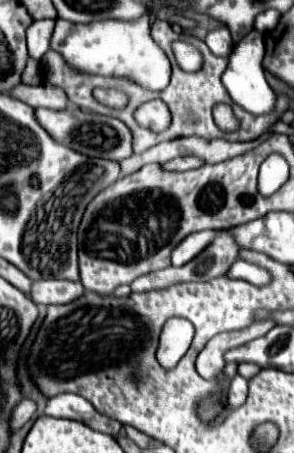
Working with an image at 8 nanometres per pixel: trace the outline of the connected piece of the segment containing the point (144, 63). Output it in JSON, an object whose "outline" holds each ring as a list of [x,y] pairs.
{"outline":[[[143,16],[135,22],[99,20],[89,24],[75,24],[57,18],[51,48],[59,54],[71,54],[69,64],[79,72],[127,78],[137,86],[143,86],[151,92],[159,92],[165,90],[169,84],[171,62],[161,48],[155,48],[149,28],[149,16]]]}

